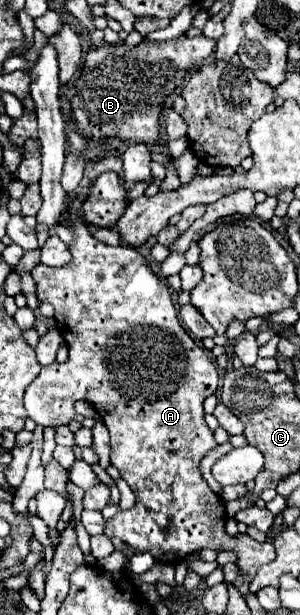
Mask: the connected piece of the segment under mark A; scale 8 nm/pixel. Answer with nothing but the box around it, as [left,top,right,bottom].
[23,192,275,598]

